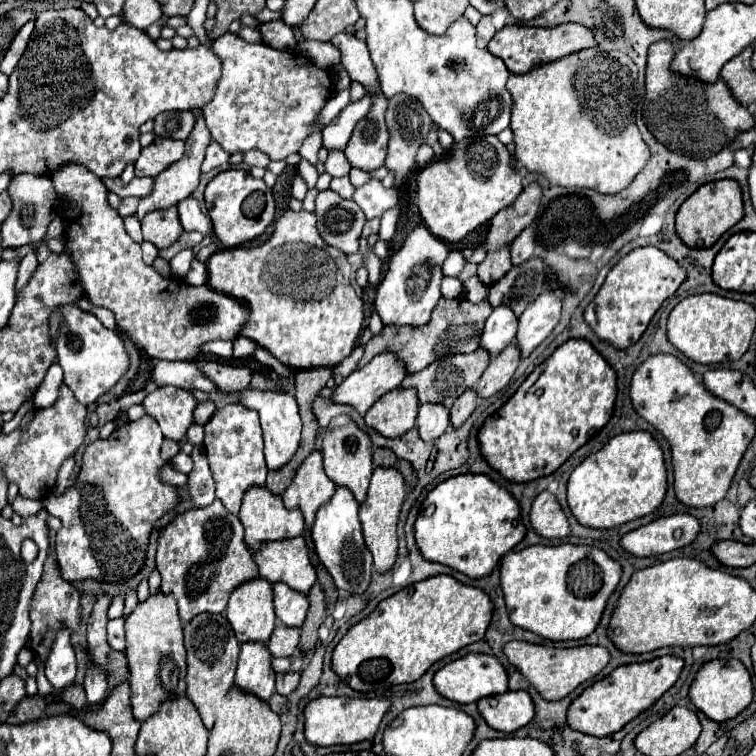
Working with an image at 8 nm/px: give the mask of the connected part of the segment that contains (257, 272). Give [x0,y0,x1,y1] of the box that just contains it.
[208,210,364,368]

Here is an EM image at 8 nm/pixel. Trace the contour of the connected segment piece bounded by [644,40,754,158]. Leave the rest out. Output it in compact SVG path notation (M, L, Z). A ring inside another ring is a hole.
M670 40L654 42L648 50L644 120L648 130L664 146L684 156L706 158L728 146L730 144L728 138L734 138L736 134L754 128L752 114L734 98L734 94L730 92L728 84L722 78L714 84L704 84L700 80L680 76L670 68L672 58L674 58L674 46ZM696 142L698 142L698 150L696 150Z

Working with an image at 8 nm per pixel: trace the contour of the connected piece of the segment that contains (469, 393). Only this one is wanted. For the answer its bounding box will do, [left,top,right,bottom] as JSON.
[450,388,478,426]

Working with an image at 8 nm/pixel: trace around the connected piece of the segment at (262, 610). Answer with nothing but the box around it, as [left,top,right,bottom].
[226,578,276,644]

